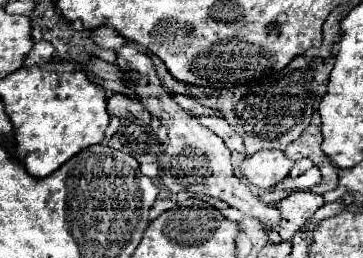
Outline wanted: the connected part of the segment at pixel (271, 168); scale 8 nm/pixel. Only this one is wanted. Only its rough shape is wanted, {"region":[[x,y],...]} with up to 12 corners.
{"region":[[258,150],[240,164],[242,176],[268,190],[288,176],[282,150]]}

